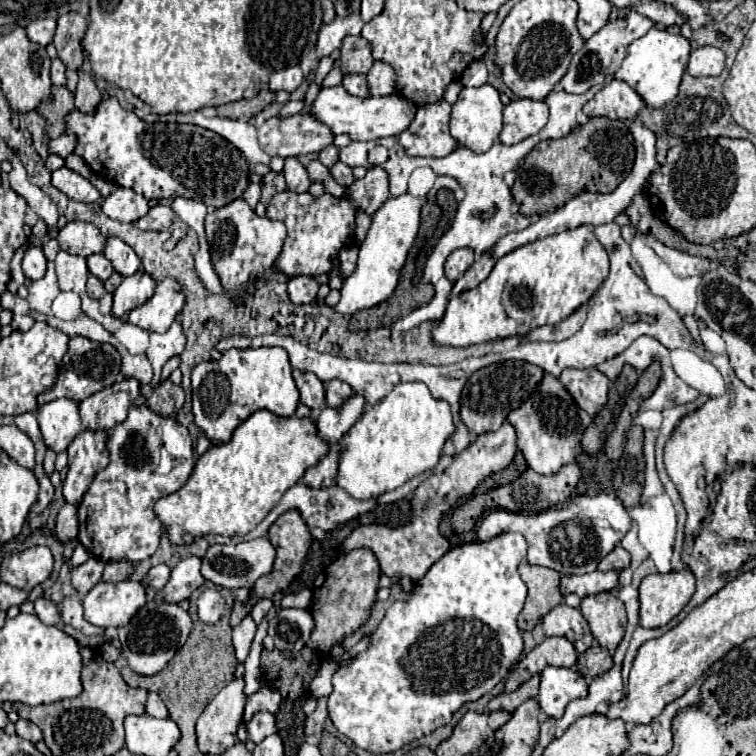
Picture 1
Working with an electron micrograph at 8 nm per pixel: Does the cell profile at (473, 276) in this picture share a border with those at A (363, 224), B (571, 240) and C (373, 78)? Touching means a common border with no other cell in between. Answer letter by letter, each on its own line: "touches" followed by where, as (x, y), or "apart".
A: apart
B: touches (479, 283)
C: apart

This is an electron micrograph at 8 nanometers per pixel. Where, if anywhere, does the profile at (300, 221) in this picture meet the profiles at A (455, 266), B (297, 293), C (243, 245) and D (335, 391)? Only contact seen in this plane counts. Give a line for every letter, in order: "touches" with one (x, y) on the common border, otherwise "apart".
A: apart
B: touches (303, 274)
C: touches (285, 237)
D: apart

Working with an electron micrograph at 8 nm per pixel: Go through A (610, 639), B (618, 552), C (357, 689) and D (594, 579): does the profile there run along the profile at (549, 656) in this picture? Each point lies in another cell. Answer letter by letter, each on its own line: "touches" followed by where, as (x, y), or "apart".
A: apart
B: apart
C: touches (512, 667)
D: apart

